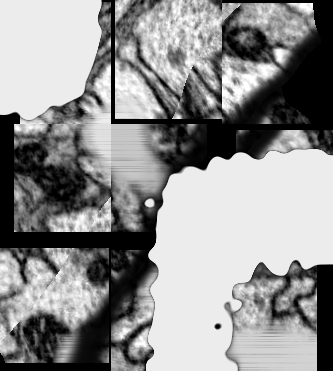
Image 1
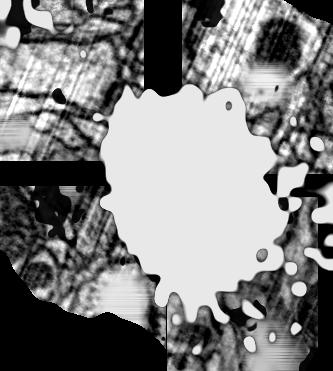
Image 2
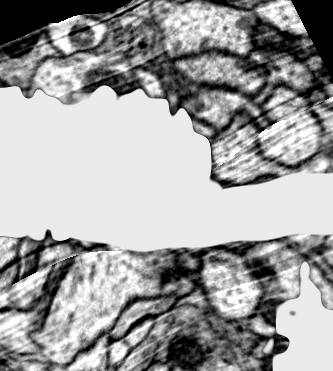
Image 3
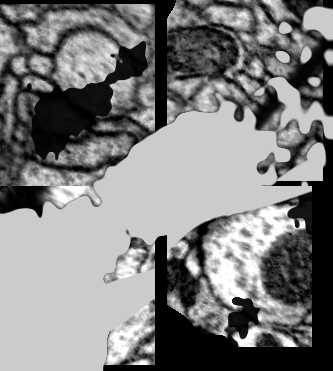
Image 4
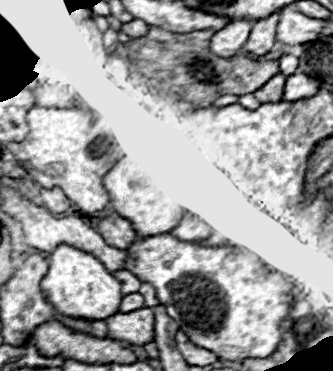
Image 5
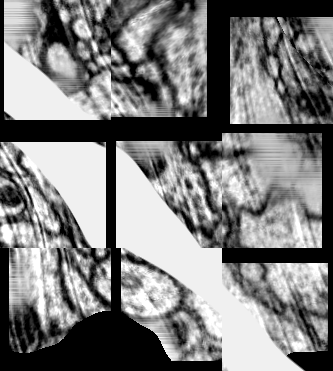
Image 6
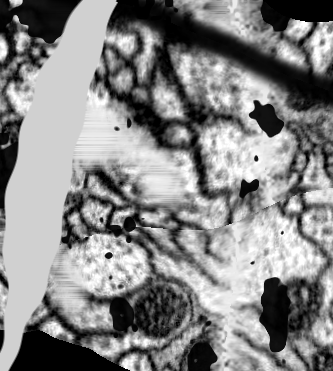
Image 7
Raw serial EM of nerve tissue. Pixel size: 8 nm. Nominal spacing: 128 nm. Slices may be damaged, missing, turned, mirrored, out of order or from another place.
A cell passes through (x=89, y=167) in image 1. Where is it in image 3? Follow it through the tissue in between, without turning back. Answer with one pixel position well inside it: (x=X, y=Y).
(x=135, y=335)

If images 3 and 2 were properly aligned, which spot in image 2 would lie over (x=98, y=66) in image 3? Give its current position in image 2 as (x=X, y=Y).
(x=289, y=27)

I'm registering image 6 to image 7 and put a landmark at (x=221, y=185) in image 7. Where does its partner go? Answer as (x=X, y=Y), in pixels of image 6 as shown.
(x=218, y=206)

